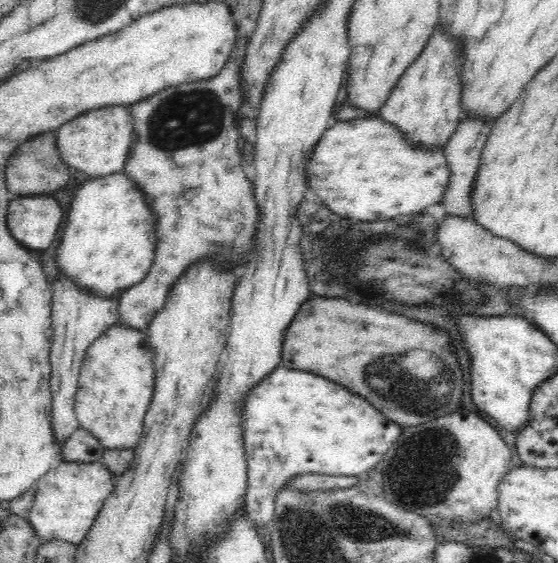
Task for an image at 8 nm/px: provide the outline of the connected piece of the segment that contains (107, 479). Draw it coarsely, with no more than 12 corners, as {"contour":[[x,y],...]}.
{"contour":[[57,461],[26,519],[42,543],[85,540],[111,471]]}

